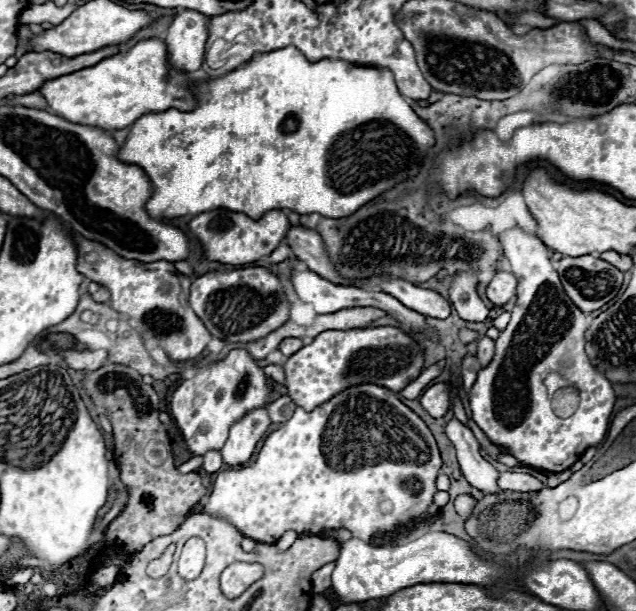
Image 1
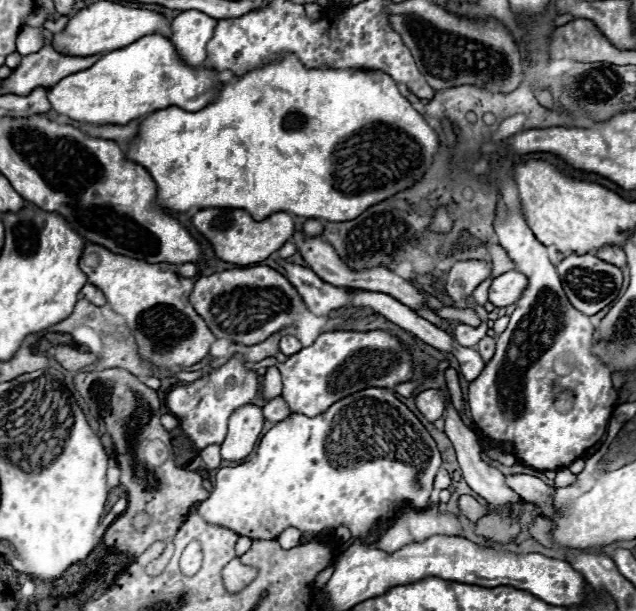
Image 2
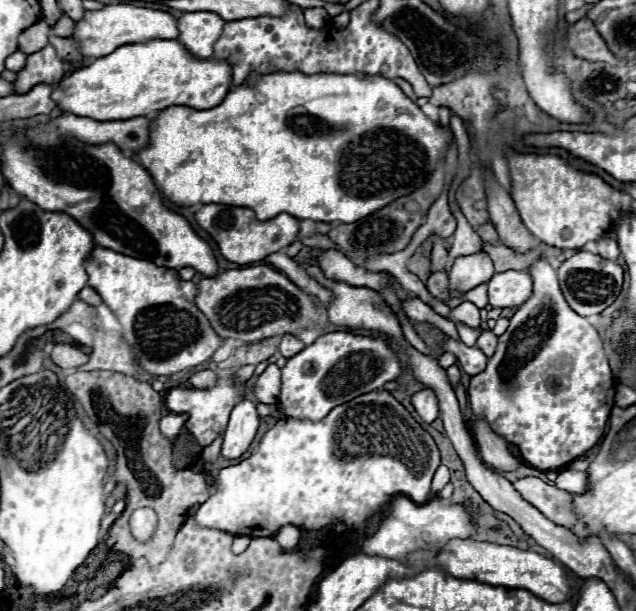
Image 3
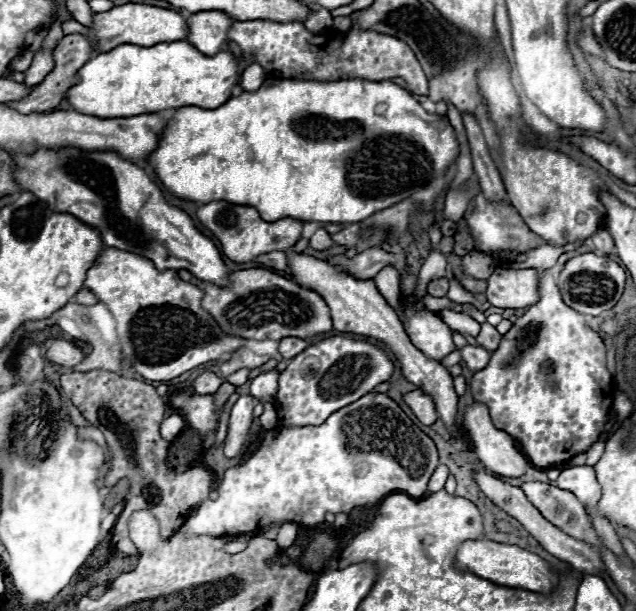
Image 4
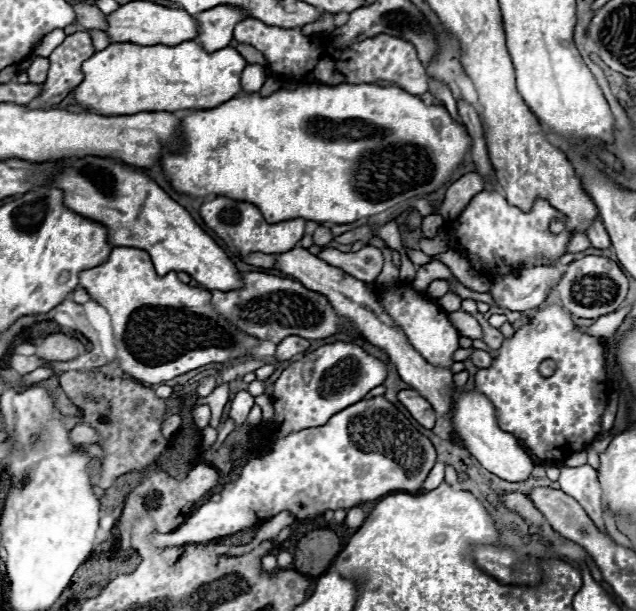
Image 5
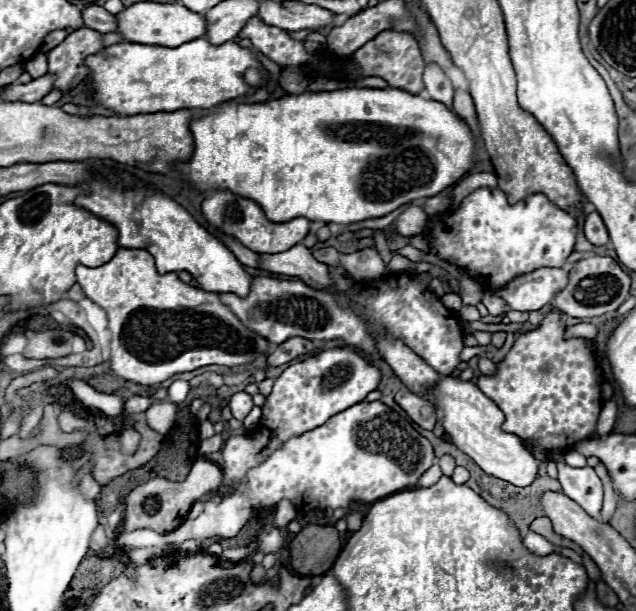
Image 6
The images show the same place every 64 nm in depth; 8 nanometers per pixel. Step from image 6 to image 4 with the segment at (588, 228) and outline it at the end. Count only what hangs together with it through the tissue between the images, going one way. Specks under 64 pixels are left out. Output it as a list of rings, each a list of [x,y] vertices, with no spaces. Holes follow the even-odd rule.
[[[600,228],[594,236],[592,236],[592,242],[594,242],[594,246],[602,252],[602,254],[614,254],[616,250],[614,250],[614,240],[612,240],[612,236],[610,236],[610,232],[606,230],[606,228]]]

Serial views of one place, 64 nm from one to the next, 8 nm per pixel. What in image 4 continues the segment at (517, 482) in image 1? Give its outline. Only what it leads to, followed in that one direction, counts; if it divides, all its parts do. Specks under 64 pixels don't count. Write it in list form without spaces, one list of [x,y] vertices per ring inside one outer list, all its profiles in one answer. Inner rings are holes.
[[[524,482],[520,488],[524,490],[526,498],[530,498],[530,502],[542,512],[542,516],[554,526],[578,540],[600,544],[600,538],[596,536],[582,502],[578,502],[574,494],[544,482]]]

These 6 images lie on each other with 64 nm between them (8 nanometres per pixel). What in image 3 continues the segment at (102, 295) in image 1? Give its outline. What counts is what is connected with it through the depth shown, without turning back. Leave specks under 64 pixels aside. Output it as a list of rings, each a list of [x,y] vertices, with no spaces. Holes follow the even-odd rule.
[[[84,286],[84,288],[80,290],[78,300],[84,300],[84,302],[88,302],[88,304],[92,304],[92,306],[102,304],[102,298],[98,298],[98,292],[96,292],[94,288],[90,288],[90,286]]]

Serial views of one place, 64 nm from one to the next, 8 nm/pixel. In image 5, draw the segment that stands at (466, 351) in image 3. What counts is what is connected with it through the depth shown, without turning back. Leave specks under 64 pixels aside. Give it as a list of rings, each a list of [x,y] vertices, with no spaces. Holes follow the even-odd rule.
[[[472,350],[470,360],[472,360],[472,364],[476,368],[488,368],[492,364],[492,356],[488,352],[484,352],[484,350]]]

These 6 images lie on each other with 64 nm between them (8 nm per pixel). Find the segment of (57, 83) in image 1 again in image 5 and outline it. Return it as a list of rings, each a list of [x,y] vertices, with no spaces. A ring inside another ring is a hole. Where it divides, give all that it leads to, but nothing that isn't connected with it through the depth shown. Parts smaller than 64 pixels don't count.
[[[186,40],[178,46],[138,46],[138,44],[110,44],[102,52],[96,52],[92,58],[88,58],[82,64],[84,80],[74,88],[74,98],[76,102],[92,110],[96,114],[138,114],[138,110],[210,110],[220,106],[222,102],[228,102],[234,98],[242,86],[240,86],[240,74],[246,68],[246,60],[230,46],[216,50],[212,54],[204,52],[200,44],[194,40]]]

